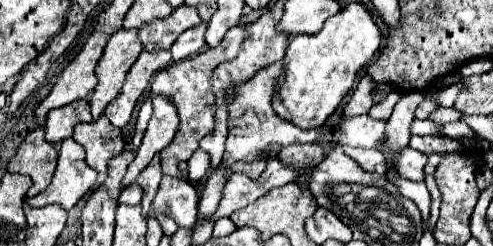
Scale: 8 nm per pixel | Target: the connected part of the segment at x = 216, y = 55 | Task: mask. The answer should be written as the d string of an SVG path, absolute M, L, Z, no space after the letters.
M239 25L231 27L225 33L219 47L207 49L207 51L203 51L195 57L183 59L179 63L169 63L165 69L161 69L155 75L155 79L151 83L151 93L167 97L177 107L177 115L179 115L179 129L175 133L175 139L171 141L171 145L167 145L161 151L161 169L163 169L165 175L179 177L179 163L189 161L189 157L199 147L199 141L207 135L207 131L211 131L213 113L215 113L215 97L213 97L209 79L211 79L211 73L213 73L215 65L219 65L227 59L233 59L237 55L237 51L241 47L241 41L243 41L243 27L239 27Z

